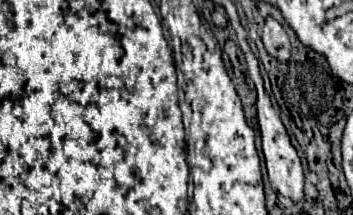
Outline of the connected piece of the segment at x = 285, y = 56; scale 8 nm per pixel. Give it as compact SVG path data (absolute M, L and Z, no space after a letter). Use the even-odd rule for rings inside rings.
M267 18L261 38L263 38L263 46L269 52L269 56L273 56L279 62L289 62L291 44L289 44L289 38L287 38L283 26L277 20Z

